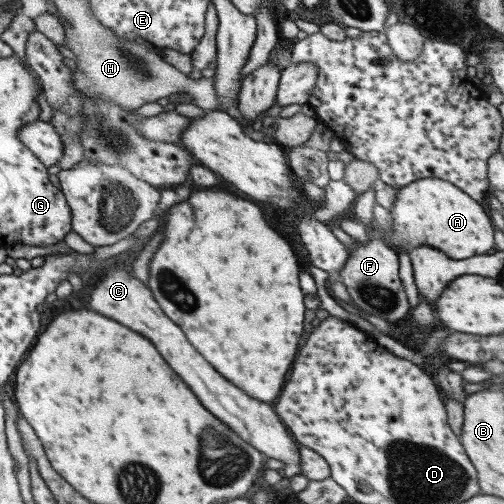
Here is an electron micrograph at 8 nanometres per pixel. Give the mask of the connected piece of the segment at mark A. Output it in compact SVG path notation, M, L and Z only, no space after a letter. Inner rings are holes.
M423 178L399 187L395 202L388 212L394 228L391 234L386 234L374 224L369 227L373 227L385 244L397 253L401 244L407 244L408 252L419 244L427 244L453 260L463 260L475 254L485 254L485 250L494 246L494 228L490 216L468 194L445 180Z

